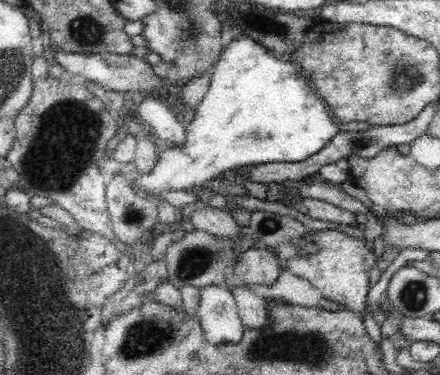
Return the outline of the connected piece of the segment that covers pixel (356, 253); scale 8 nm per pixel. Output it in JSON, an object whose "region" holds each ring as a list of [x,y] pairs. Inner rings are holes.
{"region":[[[323,228],[314,234],[318,252],[305,253],[300,250],[287,260],[287,268],[296,276],[305,278],[319,289],[321,295],[332,302],[344,304],[348,310],[360,317],[366,314],[364,302],[369,288],[370,269],[375,266],[376,256],[372,241],[365,238],[352,237],[338,229]]]}

